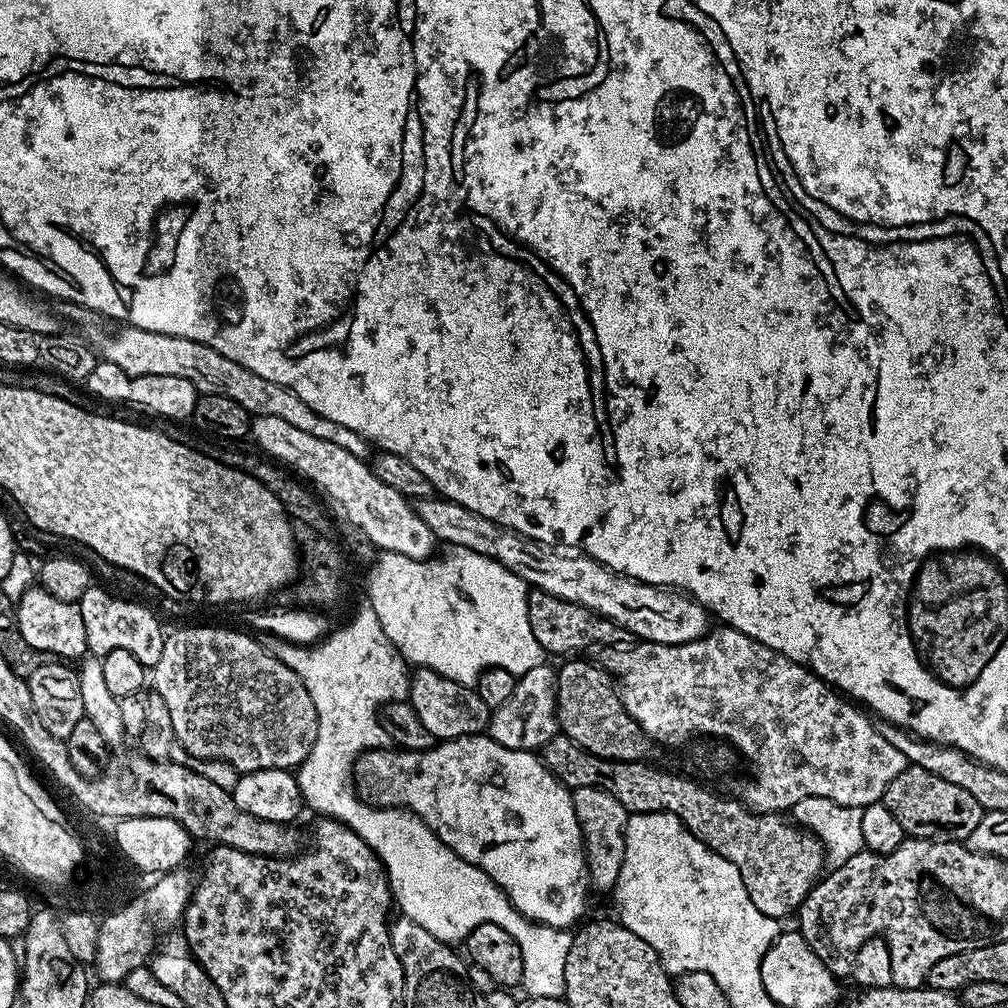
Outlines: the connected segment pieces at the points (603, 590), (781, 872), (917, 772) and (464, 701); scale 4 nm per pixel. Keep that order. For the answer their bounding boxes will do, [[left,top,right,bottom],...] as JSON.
[[414,494,710,644],[542,734,825,918],[882,764,986,841],[406,667,490,741]]

